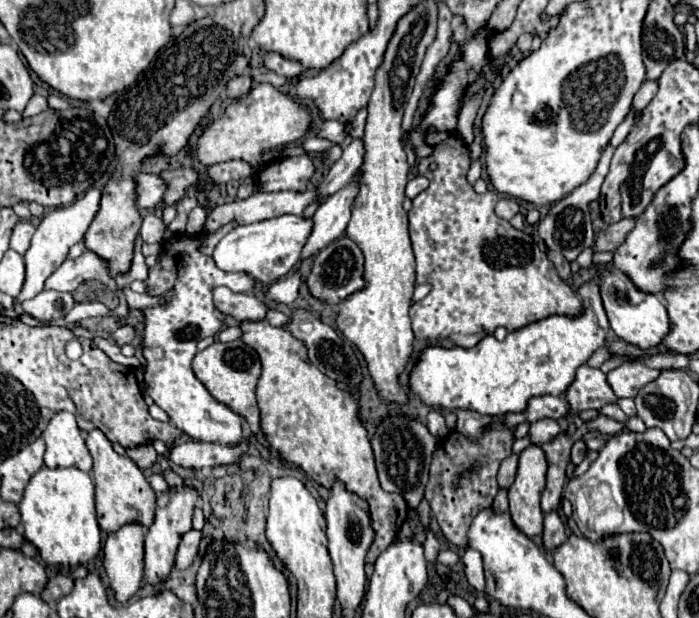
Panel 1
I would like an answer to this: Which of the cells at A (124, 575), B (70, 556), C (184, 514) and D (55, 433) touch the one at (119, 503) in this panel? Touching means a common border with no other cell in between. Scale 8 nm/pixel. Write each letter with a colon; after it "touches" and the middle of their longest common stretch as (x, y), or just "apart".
A: touches (128, 523)
B: touches (94, 503)
C: touches (153, 513)
D: touches (89, 452)

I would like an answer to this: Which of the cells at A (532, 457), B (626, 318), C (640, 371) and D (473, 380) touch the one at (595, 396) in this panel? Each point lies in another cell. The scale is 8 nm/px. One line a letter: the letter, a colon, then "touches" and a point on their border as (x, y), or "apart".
A: apart
B: apart
C: touches (613, 392)
D: touches (573, 378)

